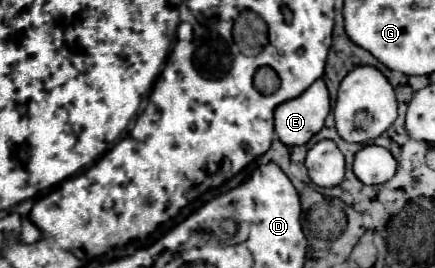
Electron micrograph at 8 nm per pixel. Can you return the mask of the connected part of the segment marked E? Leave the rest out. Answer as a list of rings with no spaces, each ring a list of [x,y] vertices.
[[[317,79],[299,97],[289,99],[275,109],[275,135],[285,145],[305,145],[321,131],[329,109],[329,91],[325,81]]]

